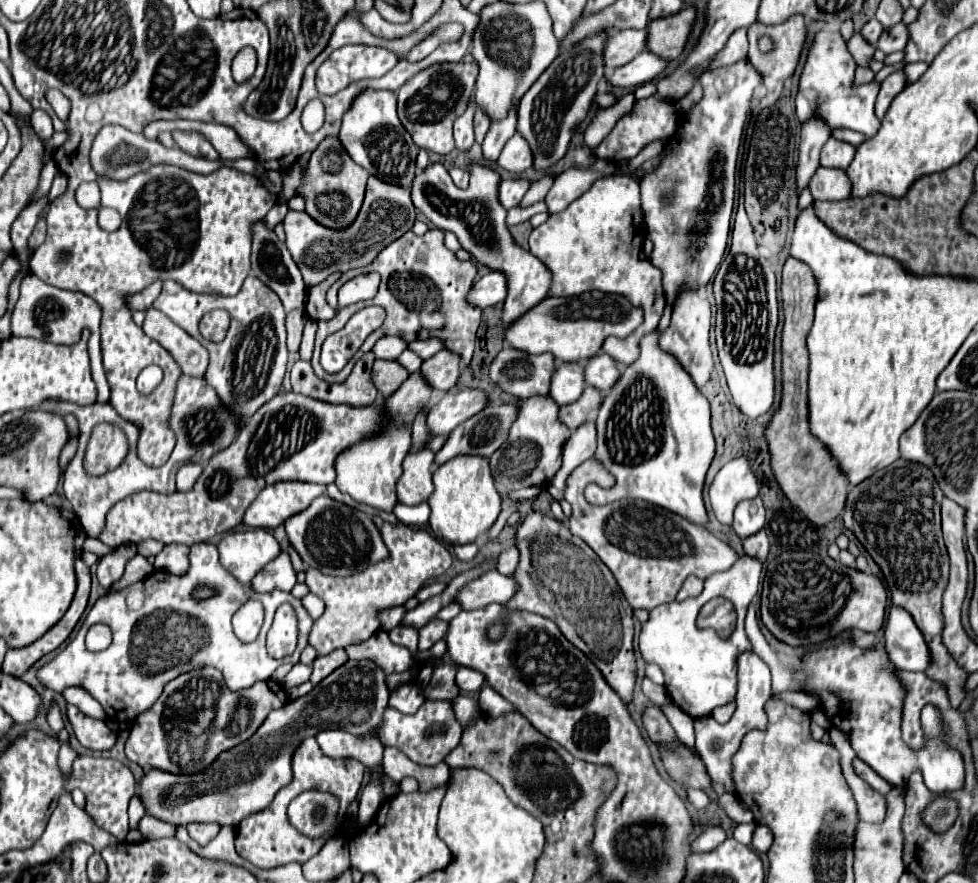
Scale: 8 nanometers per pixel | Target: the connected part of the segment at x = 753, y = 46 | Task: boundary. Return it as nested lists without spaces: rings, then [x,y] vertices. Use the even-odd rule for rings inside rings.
[[[794,15],[790,19],[786,19],[784,23],[780,25],[762,25],[762,23],[752,23],[748,27],[748,41],[750,41],[750,51],[748,51],[748,61],[754,65],[756,71],[760,71],[762,75],[762,83],[766,89],[772,89],[772,93],[768,93],[764,99],[762,99],[762,105],[774,105],[782,93],[782,85],[788,77],[792,77],[796,65],[798,65],[798,57],[802,53],[802,47],[804,47],[804,41],[806,41],[806,25],[804,25],[804,19],[802,15]],[[766,33],[770,37],[776,39],[776,49],[770,51],[770,53],[760,53],[758,51],[758,37]]]

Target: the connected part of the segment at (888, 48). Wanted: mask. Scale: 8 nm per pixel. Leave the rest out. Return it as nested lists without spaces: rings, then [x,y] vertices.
[[[898,23],[890,29],[886,29],[878,41],[878,49],[882,49],[884,53],[894,53],[894,51],[902,51],[908,43],[908,25],[904,23]]]

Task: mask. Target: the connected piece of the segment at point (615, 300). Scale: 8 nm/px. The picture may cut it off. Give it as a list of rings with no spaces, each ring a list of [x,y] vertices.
[[[588,291],[576,297],[548,297],[522,319],[516,319],[510,327],[504,329],[504,339],[510,347],[526,351],[530,355],[538,353],[552,353],[558,361],[586,361],[596,355],[606,337],[628,337],[638,325],[642,323],[642,311],[630,307],[626,297],[620,295],[606,295],[600,291]]]

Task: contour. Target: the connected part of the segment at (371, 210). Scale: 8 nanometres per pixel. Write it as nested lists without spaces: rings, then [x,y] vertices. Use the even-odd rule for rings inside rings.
[[[370,177],[364,203],[362,203],[358,219],[354,219],[352,227],[342,229],[342,231],[330,231],[328,227],[322,227],[320,223],[316,223],[308,213],[288,211],[288,215],[284,219],[286,245],[288,245],[288,251],[292,253],[296,265],[302,271],[304,283],[308,287],[312,287],[312,285],[318,285],[320,281],[324,281],[334,271],[344,273],[348,269],[370,265],[384,247],[388,247],[402,233],[412,229],[414,219],[416,219],[416,213],[414,213],[412,201],[410,201],[410,189],[390,185],[376,177]]]

